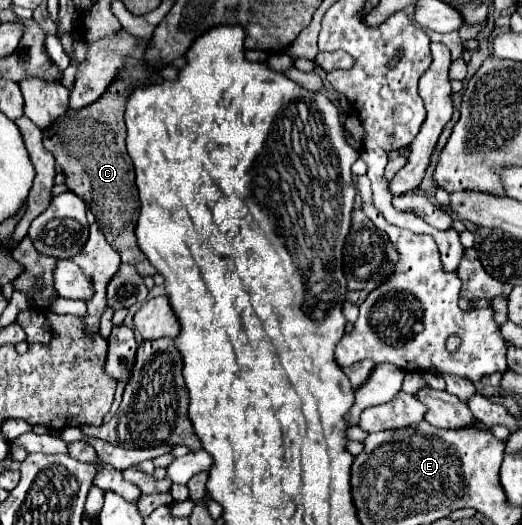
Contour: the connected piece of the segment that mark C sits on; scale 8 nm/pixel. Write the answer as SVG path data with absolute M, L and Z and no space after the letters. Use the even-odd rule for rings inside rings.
M127 57L123 67L119 69L119 75L115 75L115 79L111 81L103 97L99 97L99 101L79 111L69 109L47 131L43 131L43 143L47 151L51 151L55 161L63 167L65 185L89 205L109 245L121 255L121 261L131 263L139 271L139 275L153 275L155 269L149 265L149 261L137 247L137 239L133 233L139 217L139 199L137 199L133 163L125 151L123 111L125 111L129 87L137 85L147 77L157 77L157 75L143 69L139 61ZM103 127L107 129L107 135L111 133L111 141L103 141Z

